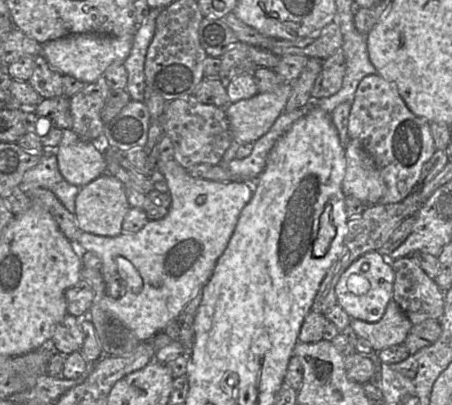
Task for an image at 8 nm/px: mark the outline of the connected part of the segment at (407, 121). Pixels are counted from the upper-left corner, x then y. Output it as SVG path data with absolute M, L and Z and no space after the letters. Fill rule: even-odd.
M378 74L360 82L349 115L348 134L358 139L375 161L386 185L380 204L403 201L419 186L424 165L435 151L430 122L413 114L400 96L397 85Z

